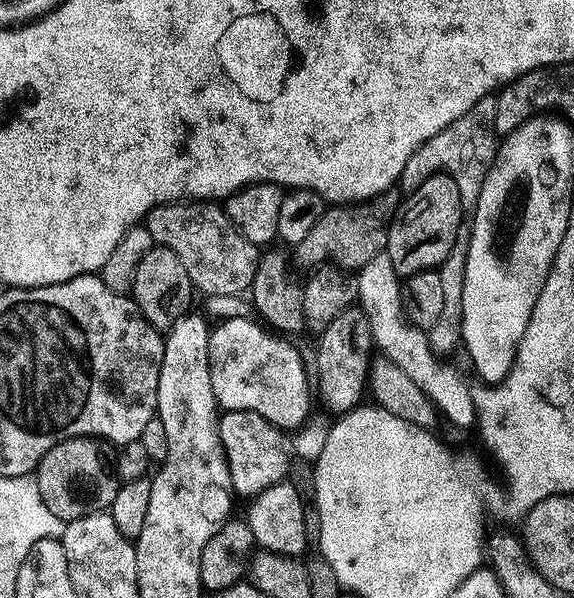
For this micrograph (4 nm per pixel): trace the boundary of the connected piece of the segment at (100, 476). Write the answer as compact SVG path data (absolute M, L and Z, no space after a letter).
M76 437L51 447L47 455L38 463L35 470L35 480L39 487L39 495L43 495L43 503L51 515L55 515L63 522L74 521L86 517L88 513L103 513L113 505L113 500L119 488L114 462L104 453L102 442L97 439Z

